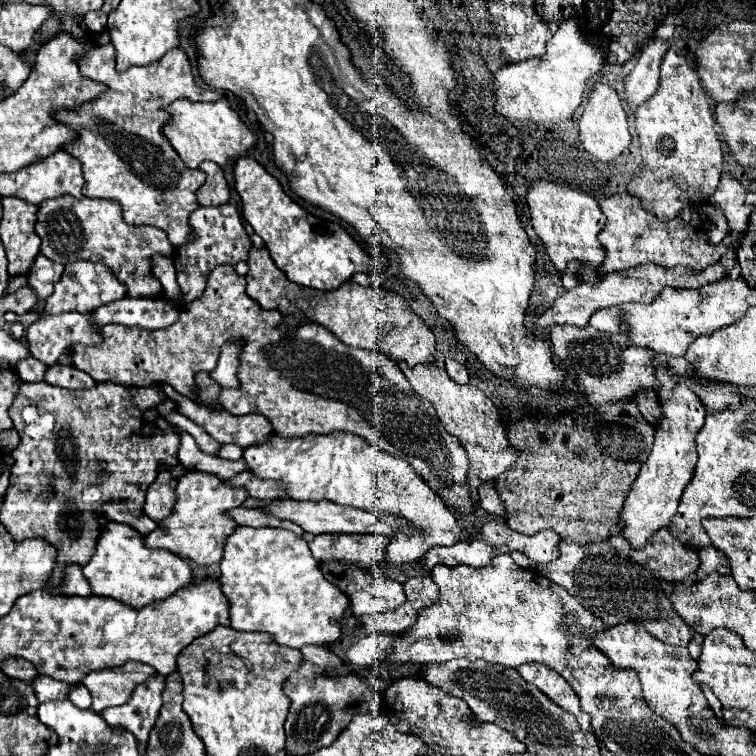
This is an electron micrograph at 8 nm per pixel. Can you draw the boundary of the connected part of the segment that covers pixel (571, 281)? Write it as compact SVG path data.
M571 262L571 264L567 266L567 270L561 274L561 282L563 282L565 290L571 290L571 288L575 288L575 286L579 284L577 270L579 270L579 264L577 264L577 262Z

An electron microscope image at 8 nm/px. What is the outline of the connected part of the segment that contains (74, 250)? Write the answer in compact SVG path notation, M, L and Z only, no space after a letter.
M61 196L45 200L37 212L37 236L41 238L41 254L59 264L75 260L101 262L129 288L131 298L157 298L161 284L151 272L151 256L171 256L173 246L161 228L131 226L121 216L121 206L115 200L73 198Z

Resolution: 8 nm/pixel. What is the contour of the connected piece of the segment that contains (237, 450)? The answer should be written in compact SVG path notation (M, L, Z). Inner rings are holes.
M225 444L219 452L221 458L225 460L239 460L243 456L243 448L241 446L235 446L235 444Z

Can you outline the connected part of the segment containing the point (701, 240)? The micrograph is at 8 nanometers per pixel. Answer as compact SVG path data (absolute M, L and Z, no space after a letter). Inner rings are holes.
M631 194L607 196L599 202L599 206L607 218L607 224L603 232L599 234L599 242L605 246L605 254L607 254L601 266L601 272L627 270L647 262L653 262L665 268L673 268L681 264L693 270L705 270L707 266L717 264L717 260L735 244L735 236L727 236L721 244L709 246L707 230L703 226L691 226L683 222L681 218L661 222L651 210L645 210L645 206L639 204L639 200Z

